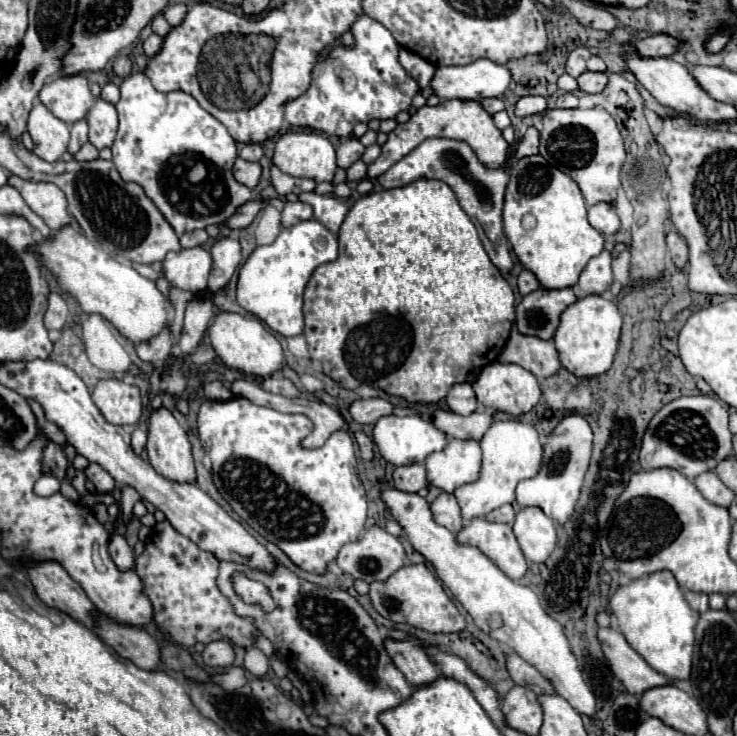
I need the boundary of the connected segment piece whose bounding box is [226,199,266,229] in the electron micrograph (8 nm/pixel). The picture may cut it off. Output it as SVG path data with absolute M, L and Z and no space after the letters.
M262 199L248 201L248 203L244 203L244 205L226 221L226 225L228 225L230 229L244 229L244 227L248 227L248 225L254 221L254 217L256 217L264 207L266 207L266 203L264 203Z

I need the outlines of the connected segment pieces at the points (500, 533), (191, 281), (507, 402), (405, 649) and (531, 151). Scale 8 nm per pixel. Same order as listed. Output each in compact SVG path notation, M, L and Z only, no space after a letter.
M478 517L472 519L456 539L464 545L476 545L496 567L500 567L514 581L522 579L528 571L528 563L510 525L490 523Z
M204 247L168 253L162 265L164 277L170 281L170 285L192 293L206 291L208 275L212 269L212 255Z
M490 363L482 369L480 377L472 384L477 401L480 401L482 405L486 407L492 407L496 411L504 411L504 413L510 413L510 415L522 415L522 413L528 413L530 409L536 407L536 403L540 401L542 397L542 389L538 385L538 379L522 369L520 365L506 365L506 363Z
M386 639L384 645L386 645L386 651L392 657L394 665L404 673L406 681L414 689L430 685L440 677L440 673L436 671L436 667L428 659L426 651L418 643Z
M528 127L522 141L518 143L516 159L522 159L526 155L536 155L536 153L538 153L538 131L536 131L536 127Z

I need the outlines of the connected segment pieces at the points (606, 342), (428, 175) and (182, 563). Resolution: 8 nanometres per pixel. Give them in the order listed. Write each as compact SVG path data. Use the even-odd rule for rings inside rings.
M588 295L584 299L578 299L562 313L560 327L554 335L554 343L560 353L564 369L574 373L576 377L586 377L586 379L606 373L612 367L614 355L618 351L620 327L622 327L622 317L616 303L606 301L602 295Z
M432 137L422 141L412 153L402 157L398 163L394 163L386 173L382 173L376 183L382 189L392 187L404 187L416 179L438 179L444 181L458 197L460 207L464 213L474 221L480 233L480 241L490 257L490 261L500 269L500 273L508 273L512 269L512 257L508 249L506 235L502 231L502 205L504 205L504 191L508 185L508 167L488 169L476 153L470 149L468 143L446 139L446 137Z
M162 521L152 527L144 553L136 559L134 571L142 581L142 593L154 605L154 623L172 641L182 647L192 647L198 641L210 643L226 639L236 647L250 649L260 631L252 625L252 617L236 615L228 597L220 593L216 585L218 567L220 561L212 553L202 551L168 521Z

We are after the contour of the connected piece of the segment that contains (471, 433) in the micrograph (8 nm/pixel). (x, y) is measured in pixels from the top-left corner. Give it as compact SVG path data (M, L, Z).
M436 411L436 427L448 435L448 439L474 439L484 437L488 425L492 425L492 415L486 411L476 411L472 415L458 415L452 411Z

